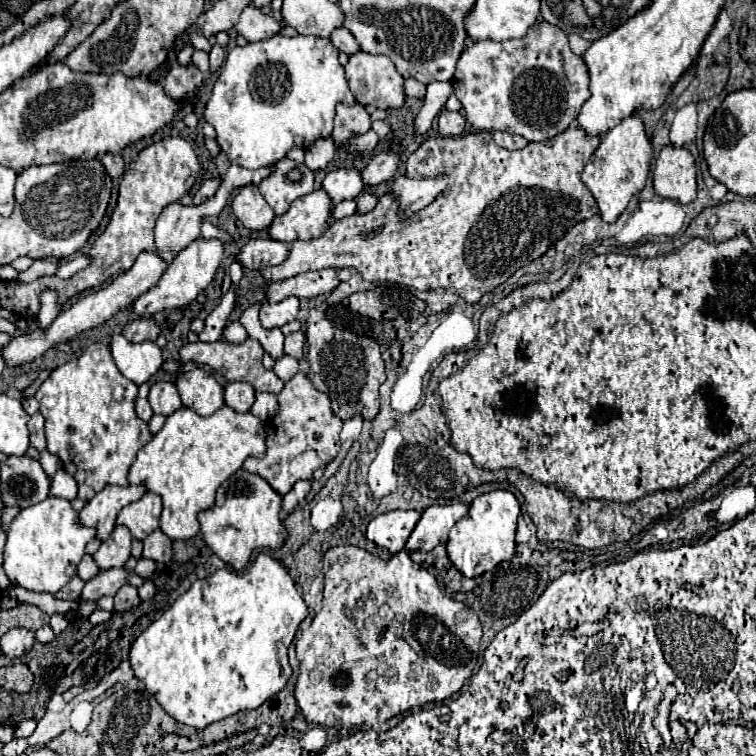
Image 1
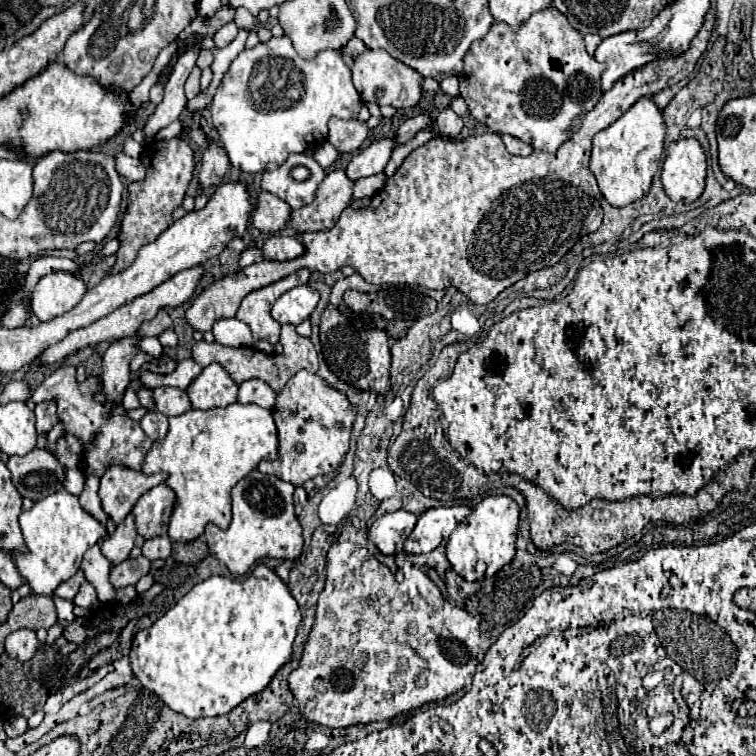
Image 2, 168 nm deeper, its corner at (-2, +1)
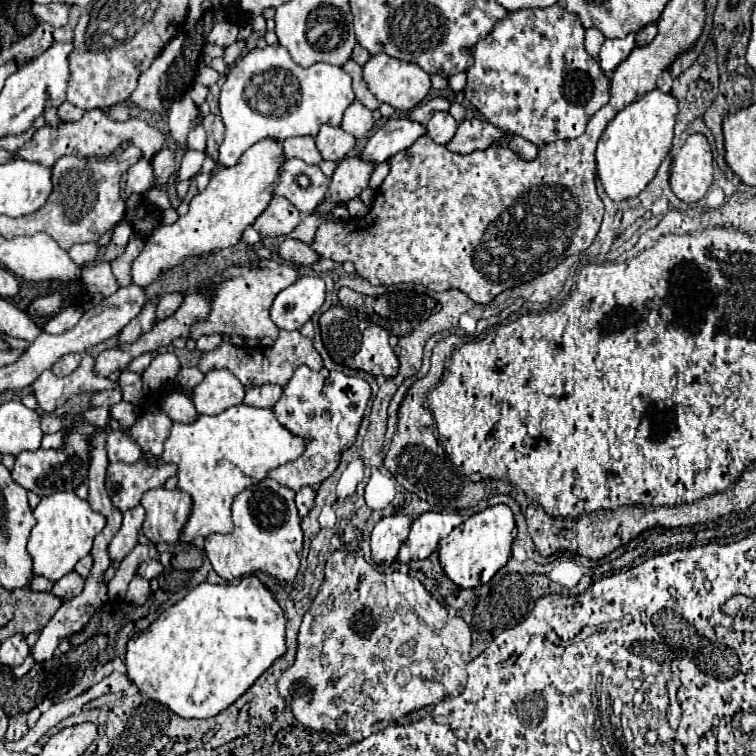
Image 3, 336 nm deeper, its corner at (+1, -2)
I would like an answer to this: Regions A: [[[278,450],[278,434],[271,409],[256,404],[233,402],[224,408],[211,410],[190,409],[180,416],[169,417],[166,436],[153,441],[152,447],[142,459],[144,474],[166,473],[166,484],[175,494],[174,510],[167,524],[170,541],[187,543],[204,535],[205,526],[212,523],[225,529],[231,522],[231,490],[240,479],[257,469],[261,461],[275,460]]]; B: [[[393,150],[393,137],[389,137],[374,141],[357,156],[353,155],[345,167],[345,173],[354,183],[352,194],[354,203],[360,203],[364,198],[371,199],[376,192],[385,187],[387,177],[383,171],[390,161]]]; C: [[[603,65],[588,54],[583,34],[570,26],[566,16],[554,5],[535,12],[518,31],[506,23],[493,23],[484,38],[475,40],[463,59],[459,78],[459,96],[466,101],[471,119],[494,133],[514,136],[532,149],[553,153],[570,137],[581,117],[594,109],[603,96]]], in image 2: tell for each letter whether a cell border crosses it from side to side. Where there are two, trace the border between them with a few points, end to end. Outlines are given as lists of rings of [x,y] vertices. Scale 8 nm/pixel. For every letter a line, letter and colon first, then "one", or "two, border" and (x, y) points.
A: one
B: two, border (382, 172), (379, 171), (367, 177), (356, 179), (353, 182)
C: one

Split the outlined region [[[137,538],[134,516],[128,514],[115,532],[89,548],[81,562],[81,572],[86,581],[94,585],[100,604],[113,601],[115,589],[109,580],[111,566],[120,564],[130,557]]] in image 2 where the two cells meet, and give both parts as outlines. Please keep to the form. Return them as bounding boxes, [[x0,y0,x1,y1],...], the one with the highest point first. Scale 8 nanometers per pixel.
[[99,514,137,564],[81,543,115,604]]

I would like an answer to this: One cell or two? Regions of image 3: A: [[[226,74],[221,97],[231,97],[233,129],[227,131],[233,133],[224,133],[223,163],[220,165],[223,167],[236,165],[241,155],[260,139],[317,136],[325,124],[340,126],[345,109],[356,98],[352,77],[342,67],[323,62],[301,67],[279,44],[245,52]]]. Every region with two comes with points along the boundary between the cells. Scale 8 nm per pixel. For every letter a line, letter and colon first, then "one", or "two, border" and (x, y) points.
A: one

